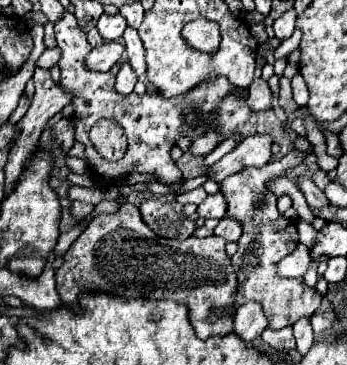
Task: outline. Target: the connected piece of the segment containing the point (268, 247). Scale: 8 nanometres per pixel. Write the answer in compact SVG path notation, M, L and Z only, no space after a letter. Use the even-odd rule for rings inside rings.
M290 151L278 161L270 161L264 167L256 169L244 169L240 173L234 173L222 181L222 195L228 201L228 217L242 223L242 237L238 253L232 257L232 267L238 273L240 289L236 293L236 307L244 305L246 301L260 301L266 317L268 327L282 329L288 325L294 325L300 317L310 317L316 313L316 309L322 303L322 295L312 287L304 283L302 277L298 279L286 279L276 273L276 265L282 257L290 255L298 245L298 231L292 221L282 217L282 213L276 209L276 195L266 191L266 181L274 177L284 177L284 171L300 165L306 157L306 151Z

